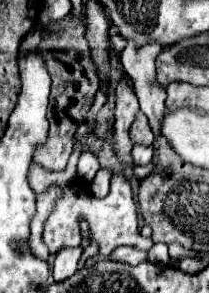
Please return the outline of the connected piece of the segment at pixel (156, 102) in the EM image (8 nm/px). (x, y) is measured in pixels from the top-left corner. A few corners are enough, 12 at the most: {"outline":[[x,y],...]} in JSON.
{"outline":[[157,43],[135,49],[121,63],[135,81],[141,111],[155,137],[167,115],[165,89],[155,83]]}

